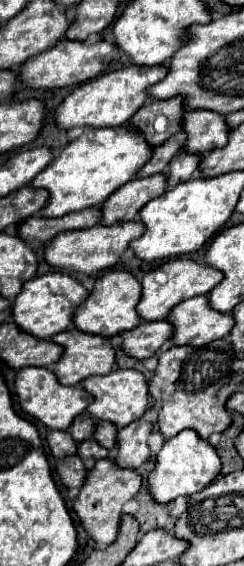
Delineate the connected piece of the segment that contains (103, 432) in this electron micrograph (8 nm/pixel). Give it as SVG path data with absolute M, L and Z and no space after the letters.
M101 421L95 423L93 439L95 439L99 445L103 445L105 449L113 451L113 449L117 447L117 443L115 443L115 435L117 435L115 425L111 425L111 423L101 423Z

